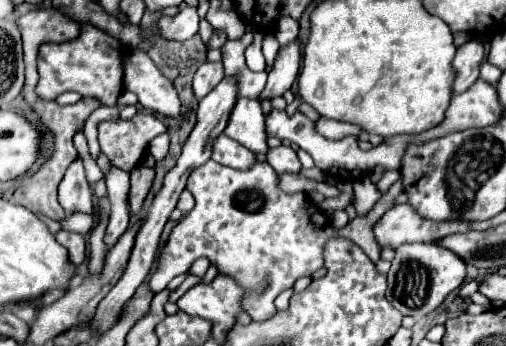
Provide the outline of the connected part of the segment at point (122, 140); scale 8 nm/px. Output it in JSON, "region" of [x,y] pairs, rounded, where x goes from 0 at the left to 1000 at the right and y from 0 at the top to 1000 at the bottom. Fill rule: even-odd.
{"region":[[[269,329],[261,347],[198,353],[194,410],[213,462],[257,497],[281,457],[292,410],[328,382],[328,358],[304,329]]]}

